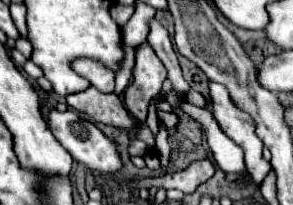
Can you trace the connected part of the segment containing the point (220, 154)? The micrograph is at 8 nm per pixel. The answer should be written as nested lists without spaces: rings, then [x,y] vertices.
[[[180,103],[180,109],[190,115],[192,119],[196,119],[202,127],[204,127],[204,135],[206,135],[206,141],[210,145],[210,151],[212,151],[212,157],[216,161],[216,165],[226,171],[226,173],[240,173],[240,175],[248,175],[246,171],[246,165],[244,165],[244,151],[240,149],[240,145],[236,145],[232,139],[228,139],[216,119],[212,117],[212,113],[208,109],[202,109],[202,107],[194,107],[190,103]]]

